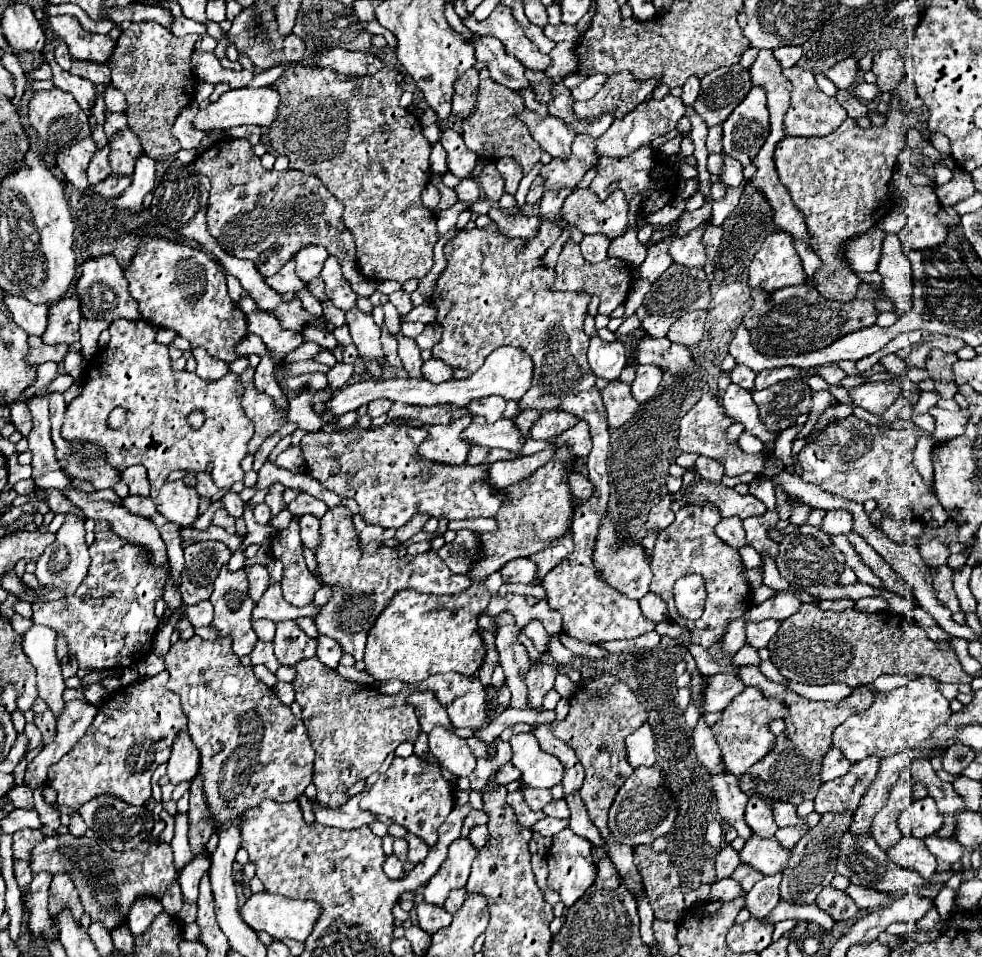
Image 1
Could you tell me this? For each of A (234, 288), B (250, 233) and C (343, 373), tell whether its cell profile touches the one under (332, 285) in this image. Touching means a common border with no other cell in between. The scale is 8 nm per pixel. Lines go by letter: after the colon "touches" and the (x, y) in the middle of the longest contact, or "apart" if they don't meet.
A: apart
B: touches (343, 275)
C: apart

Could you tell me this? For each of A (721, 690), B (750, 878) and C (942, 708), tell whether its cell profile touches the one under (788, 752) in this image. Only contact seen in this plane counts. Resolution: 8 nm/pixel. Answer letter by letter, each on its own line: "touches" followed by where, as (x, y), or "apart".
A: touches (741, 680)
B: apart
C: touches (846, 718)

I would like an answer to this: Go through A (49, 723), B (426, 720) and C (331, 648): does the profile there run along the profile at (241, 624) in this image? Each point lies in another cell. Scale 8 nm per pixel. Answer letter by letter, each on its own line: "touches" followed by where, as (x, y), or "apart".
A: apart
B: apart
C: apart

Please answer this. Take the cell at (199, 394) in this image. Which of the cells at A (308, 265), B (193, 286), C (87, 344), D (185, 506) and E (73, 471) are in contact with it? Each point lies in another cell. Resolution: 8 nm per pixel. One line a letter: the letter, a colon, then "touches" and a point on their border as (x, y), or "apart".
A: apart
B: touches (149, 322)
C: touches (93, 354)
D: touches (158, 488)
E: touches (87, 440)

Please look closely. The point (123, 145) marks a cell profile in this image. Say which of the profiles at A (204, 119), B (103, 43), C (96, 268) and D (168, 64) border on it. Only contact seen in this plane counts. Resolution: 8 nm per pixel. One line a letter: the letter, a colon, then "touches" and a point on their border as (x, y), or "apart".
A: apart
B: apart
C: apart
D: touches (137, 138)

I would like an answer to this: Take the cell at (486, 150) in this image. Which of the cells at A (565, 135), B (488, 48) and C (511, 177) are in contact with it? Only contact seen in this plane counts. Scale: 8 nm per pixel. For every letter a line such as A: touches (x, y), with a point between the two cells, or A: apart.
A: touches (528, 129)
B: touches (502, 84)
C: touches (513, 160)

